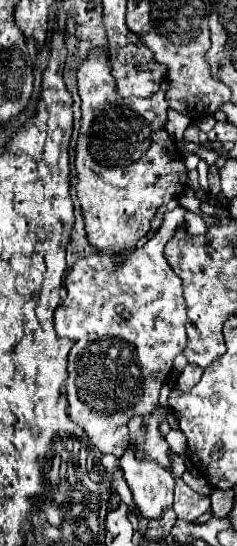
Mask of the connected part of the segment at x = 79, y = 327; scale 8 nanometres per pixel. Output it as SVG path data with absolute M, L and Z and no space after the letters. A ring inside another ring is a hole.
M176 207L166 213L160 231L142 247L132 253L92 253L76 261L66 277L68 297L54 313L56 333L64 337L76 337L76 343L68 355L68 403L70 417L86 431L90 443L102 453L122 457L130 441L128 421L134 415L148 415L158 405L158 393L162 383L172 371L172 359L186 347L186 305L182 297L182 281L172 273L164 259L164 245L174 235L174 229L184 223L184 209Z

